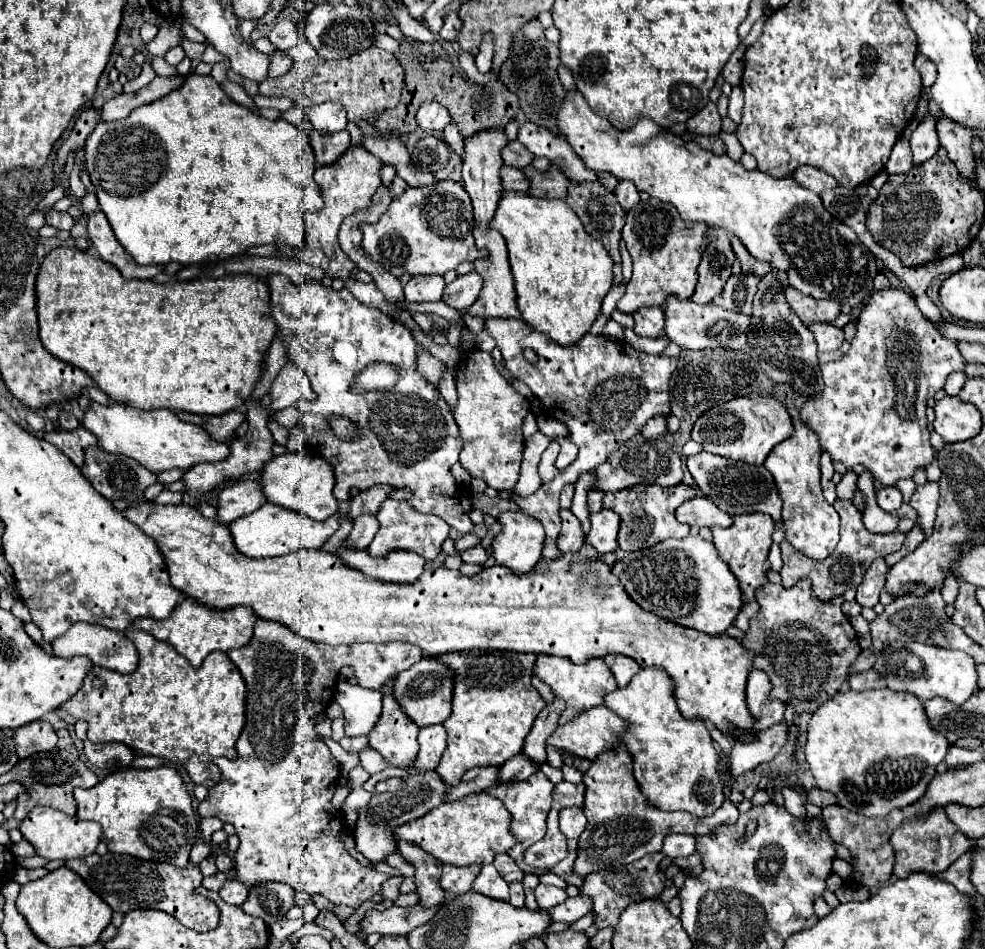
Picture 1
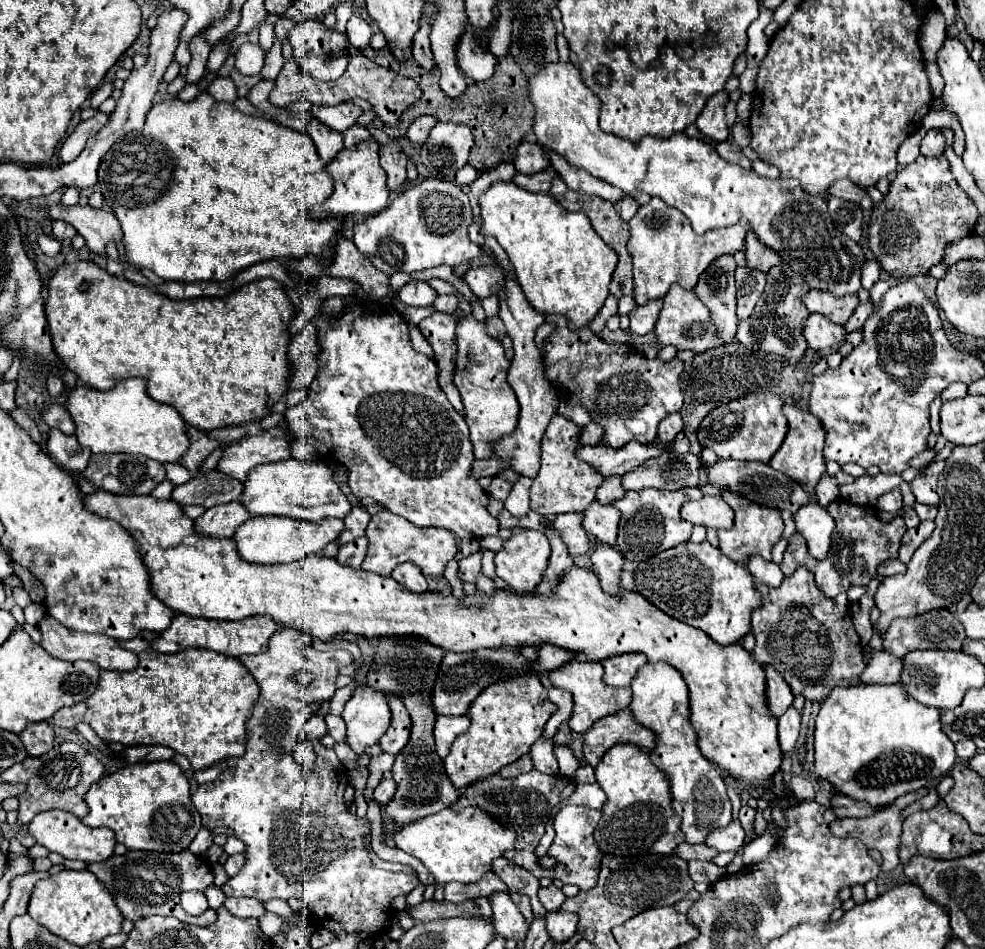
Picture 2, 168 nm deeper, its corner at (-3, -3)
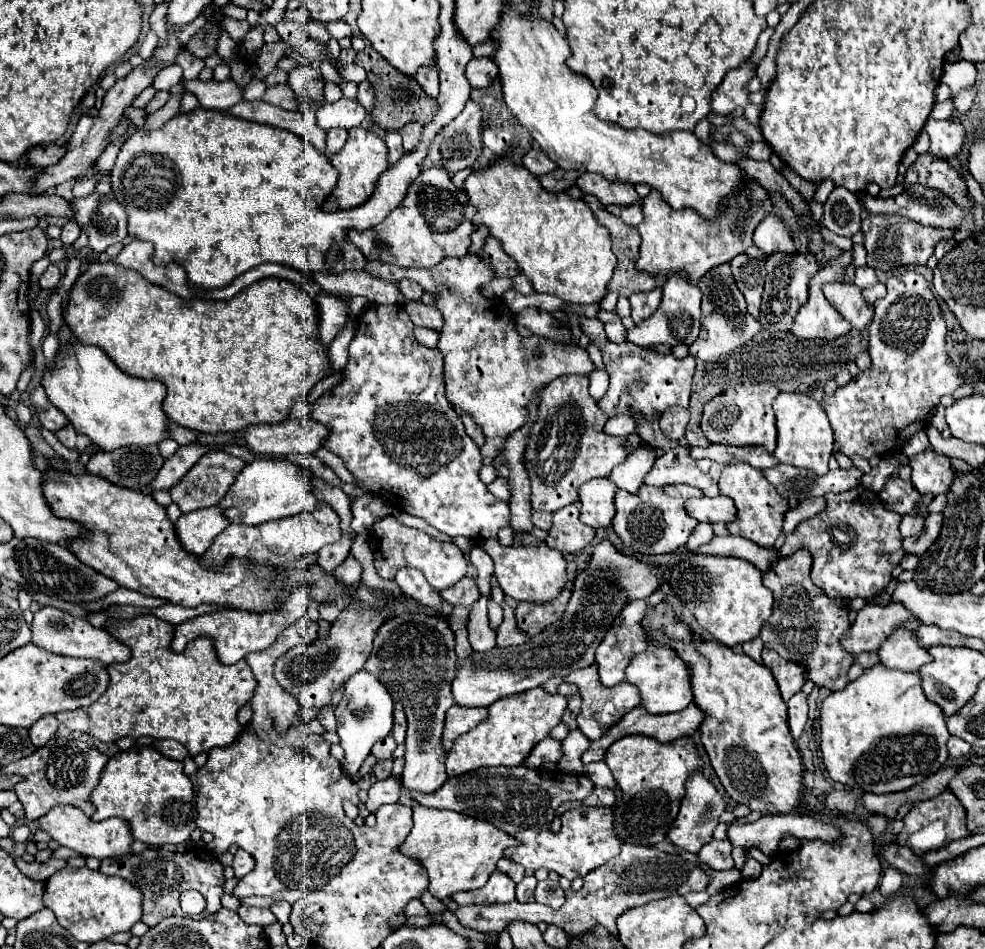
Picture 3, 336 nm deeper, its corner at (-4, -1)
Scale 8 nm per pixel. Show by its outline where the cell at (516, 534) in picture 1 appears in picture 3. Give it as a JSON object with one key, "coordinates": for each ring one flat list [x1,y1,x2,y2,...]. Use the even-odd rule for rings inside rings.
{"coordinates":[[494,539,494,541,482,541,480,545,494,561,494,575,496,575,502,591,516,601,544,605,548,601,554,601,566,585,566,559,562,557,560,551,550,549,546,543,502,547]]}

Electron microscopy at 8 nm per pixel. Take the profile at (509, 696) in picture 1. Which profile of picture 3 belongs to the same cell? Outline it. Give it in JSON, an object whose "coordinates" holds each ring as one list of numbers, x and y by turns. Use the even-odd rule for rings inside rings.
{"coordinates":[[542,687,530,689,520,695,498,699,488,707,490,715,486,721,476,725,472,731,460,735,454,741,446,757,446,773,448,777,456,777,480,767,516,767,524,763,524,757,534,749,538,741,550,735,550,731,562,721,564,709,568,701,560,695,550,695]]}

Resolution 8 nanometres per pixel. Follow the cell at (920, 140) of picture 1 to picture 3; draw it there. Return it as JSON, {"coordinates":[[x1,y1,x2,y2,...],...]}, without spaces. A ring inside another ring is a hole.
{"coordinates":[[928,119,924,131,930,135,930,153,944,157,944,161,958,157,966,141,966,129,958,121]]}

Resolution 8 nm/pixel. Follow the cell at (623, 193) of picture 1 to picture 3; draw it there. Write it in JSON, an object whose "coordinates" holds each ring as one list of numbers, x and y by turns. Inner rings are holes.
{"coordinates":[[608,205,606,207,612,215,616,215,616,217,620,217,626,225,630,225,630,227,636,227,636,225,640,225,640,221,642,221,642,209,640,209,640,205,630,205,630,207,620,207,620,205]]}

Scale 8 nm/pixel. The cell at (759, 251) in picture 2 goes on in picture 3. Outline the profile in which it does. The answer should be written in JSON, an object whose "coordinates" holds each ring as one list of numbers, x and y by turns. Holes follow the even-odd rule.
{"coordinates":[[774,213,768,215,754,231,754,245,762,251,776,253,792,253,796,251,796,243,792,241,788,229,784,229,784,223,780,221,780,217,776,217]]}

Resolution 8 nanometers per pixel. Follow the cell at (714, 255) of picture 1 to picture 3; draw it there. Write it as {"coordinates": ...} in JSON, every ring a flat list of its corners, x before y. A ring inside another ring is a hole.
{"coordinates":[[718,265,710,269,700,281,698,287,702,291,702,327,698,339,690,345,690,353,702,361,716,361,718,357,734,351,736,347,748,343,756,333,762,331,762,323,754,319,748,309,742,293,738,291,734,277,730,273,730,265]]}

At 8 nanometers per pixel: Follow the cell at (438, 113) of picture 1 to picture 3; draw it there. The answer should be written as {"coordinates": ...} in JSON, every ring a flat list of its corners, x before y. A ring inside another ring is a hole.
{"coordinates":[[408,123,408,125,404,125,402,127,402,139,404,139,404,151,408,153,408,151,412,151,416,145,418,145,418,141,420,141,420,135,422,135,422,123]]}

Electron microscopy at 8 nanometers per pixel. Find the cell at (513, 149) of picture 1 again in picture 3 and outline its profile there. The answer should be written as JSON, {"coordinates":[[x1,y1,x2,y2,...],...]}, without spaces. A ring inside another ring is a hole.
{"coordinates":[[538,147,530,149,530,151,524,155,524,167,526,167,532,175,536,175,536,177,546,175,546,173,552,173,554,169,558,169,558,165,556,165,554,161,548,161,546,153,544,153,542,149,538,149]]}

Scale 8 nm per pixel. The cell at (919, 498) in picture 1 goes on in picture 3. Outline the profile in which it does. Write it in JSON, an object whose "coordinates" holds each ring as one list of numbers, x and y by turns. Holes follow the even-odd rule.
{"coordinates":[[932,447,912,457,910,465,912,465,912,485,920,493,934,493,934,495,946,493,948,485,954,479,950,457,938,455]]}

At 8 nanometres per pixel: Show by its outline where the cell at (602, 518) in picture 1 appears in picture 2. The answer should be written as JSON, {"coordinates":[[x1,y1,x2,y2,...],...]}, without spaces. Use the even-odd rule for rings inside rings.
{"coordinates":[[593,501,583,515,585,515,585,519,583,519,585,531,593,533,599,541,603,541,607,545,615,545,621,515,613,505,605,507,605,505,599,505,597,501]]}

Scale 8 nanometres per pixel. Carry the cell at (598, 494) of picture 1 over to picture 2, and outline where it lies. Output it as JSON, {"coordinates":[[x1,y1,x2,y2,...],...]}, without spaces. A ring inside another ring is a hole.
{"coordinates":[[609,477,599,485,599,491,595,495,595,499,599,503,615,503,623,497,623,487,621,487,621,477]]}

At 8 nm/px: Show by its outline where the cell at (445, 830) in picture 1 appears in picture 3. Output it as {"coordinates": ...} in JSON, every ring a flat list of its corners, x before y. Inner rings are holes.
{"coordinates":[[414,807,414,827,406,837,400,851,412,859,418,859,430,879,428,891,436,899,446,899,456,891,472,891,486,885,496,863,506,847,518,845,514,837,508,837,486,821,476,821,452,811,438,811,430,807]]}

